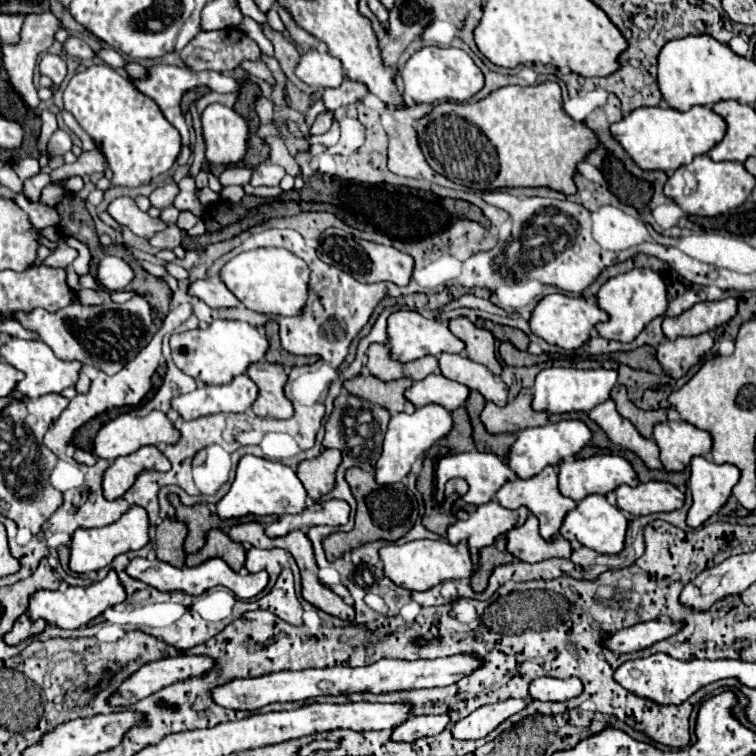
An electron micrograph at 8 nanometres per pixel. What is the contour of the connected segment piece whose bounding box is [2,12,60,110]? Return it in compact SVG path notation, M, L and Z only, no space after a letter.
M44 12L44 14L30 14L24 20L22 32L20 32L20 42L14 46L2 46L2 54L4 54L4 68L10 76L10 82L14 86L14 90L22 96L22 100L26 102L26 106L30 106L32 110L38 110L40 106L40 98L36 94L36 88L32 86L32 72L36 66L36 58L46 52L52 42L54 42L54 34L60 28L60 22L56 20L56 16L52 12Z

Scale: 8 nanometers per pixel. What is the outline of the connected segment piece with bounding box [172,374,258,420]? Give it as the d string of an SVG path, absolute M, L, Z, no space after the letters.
M242 374L234 376L230 384L202 384L194 392L176 396L172 400L172 408L178 410L184 420L194 420L216 412L246 412L256 396L256 384L246 374Z

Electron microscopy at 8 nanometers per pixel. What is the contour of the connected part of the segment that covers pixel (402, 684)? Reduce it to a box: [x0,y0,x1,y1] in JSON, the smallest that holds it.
[210,654,484,710]

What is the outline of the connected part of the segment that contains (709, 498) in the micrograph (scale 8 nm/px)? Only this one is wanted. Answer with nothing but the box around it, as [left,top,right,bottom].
[686,456,740,528]

